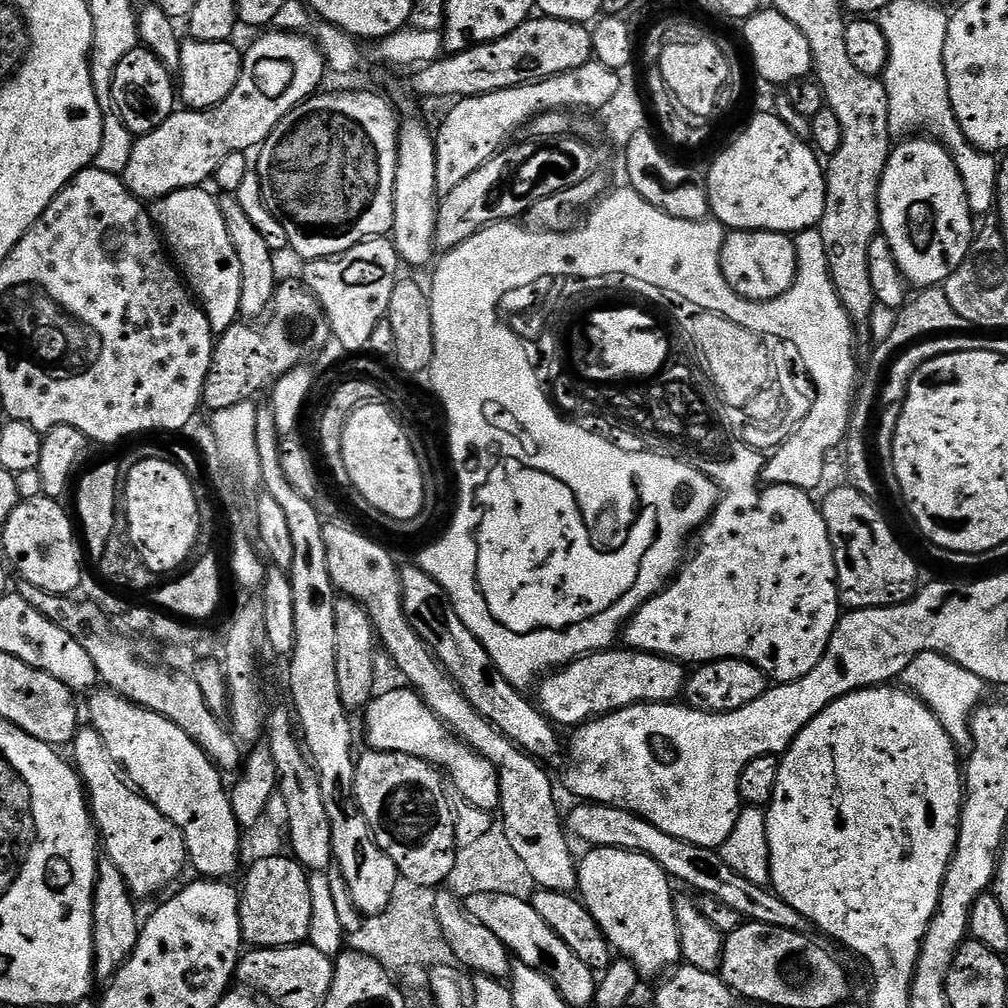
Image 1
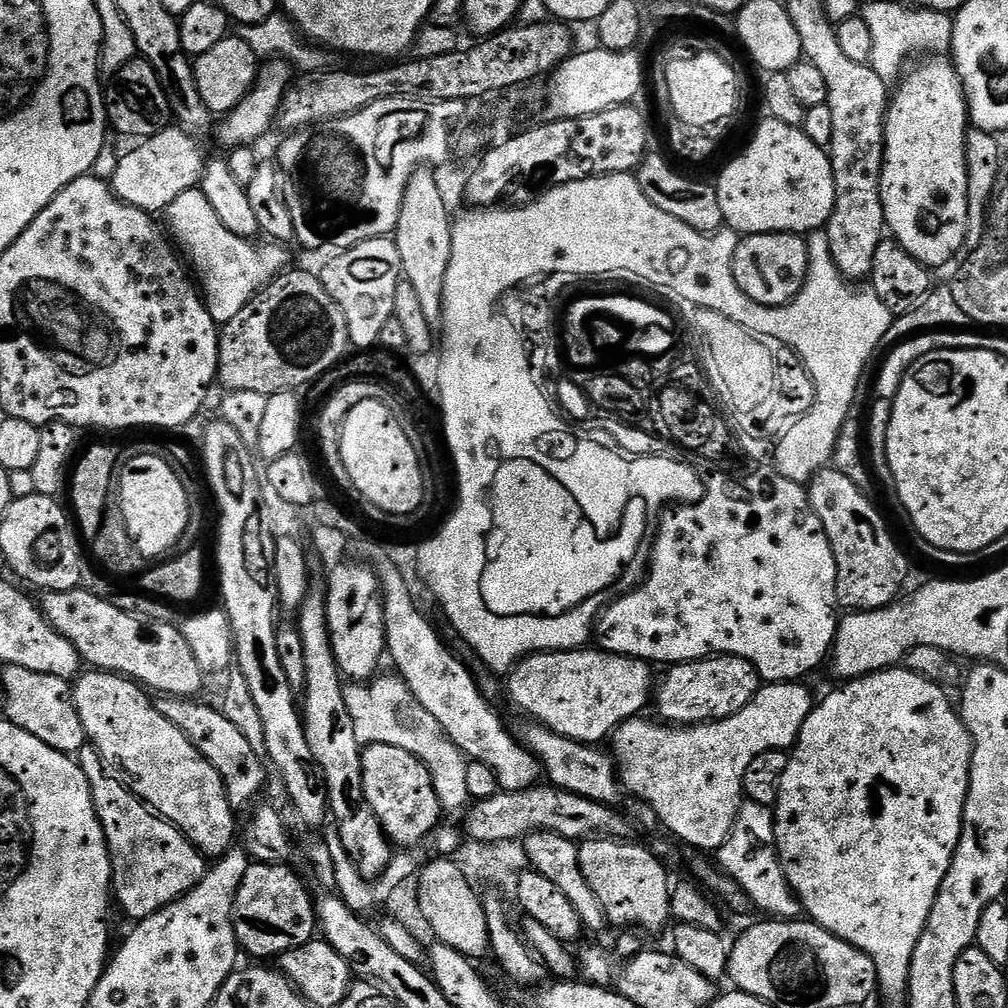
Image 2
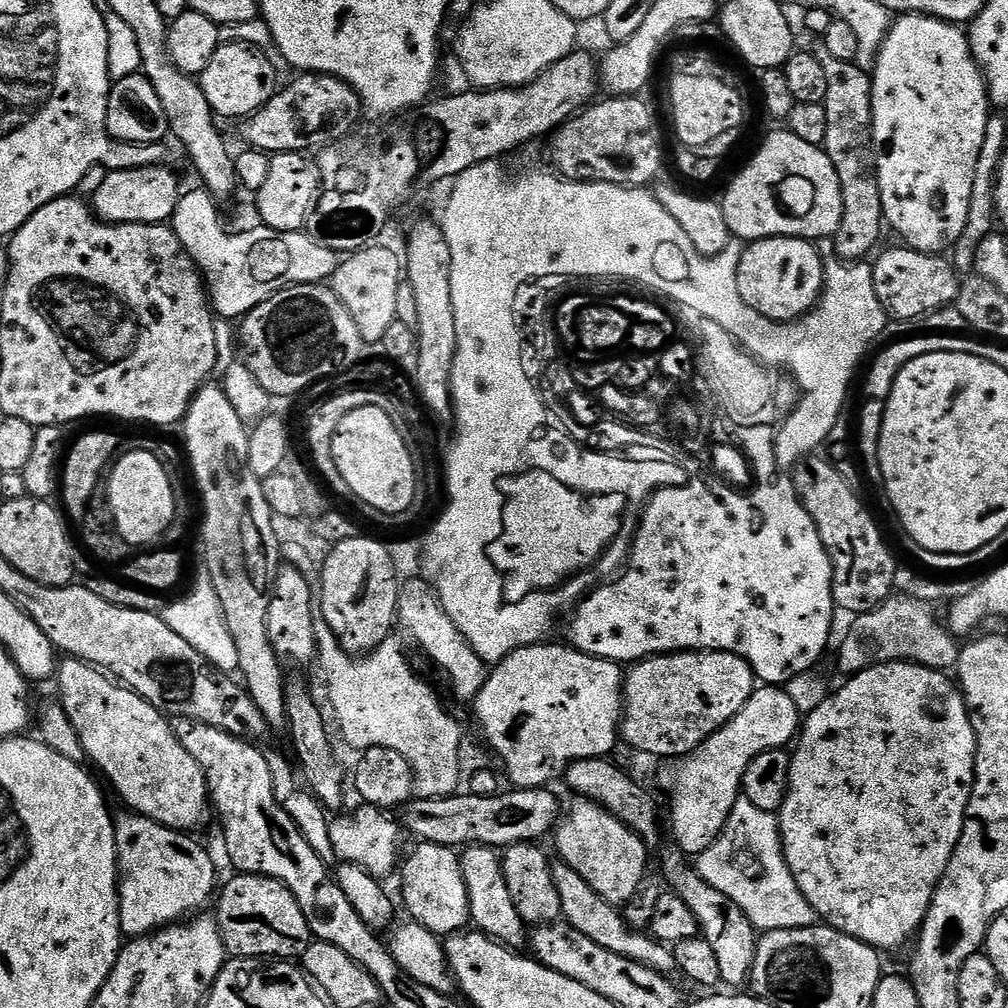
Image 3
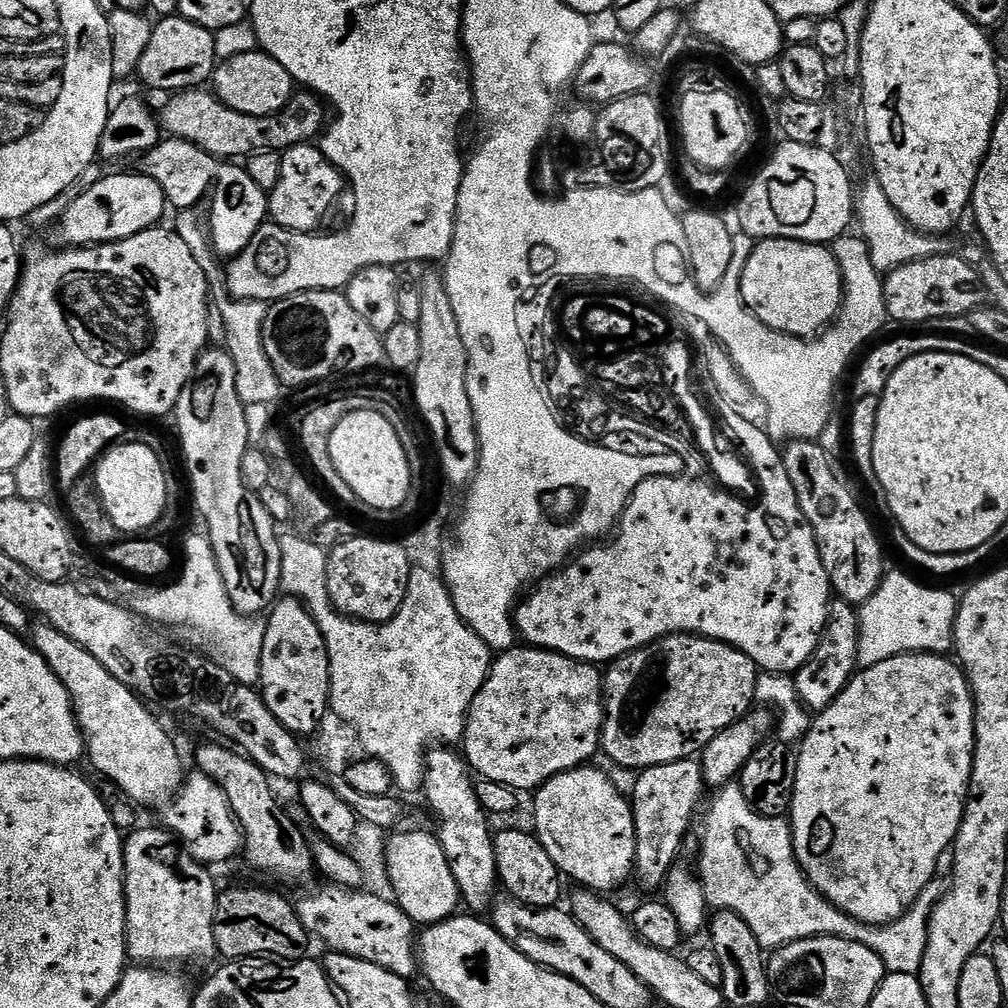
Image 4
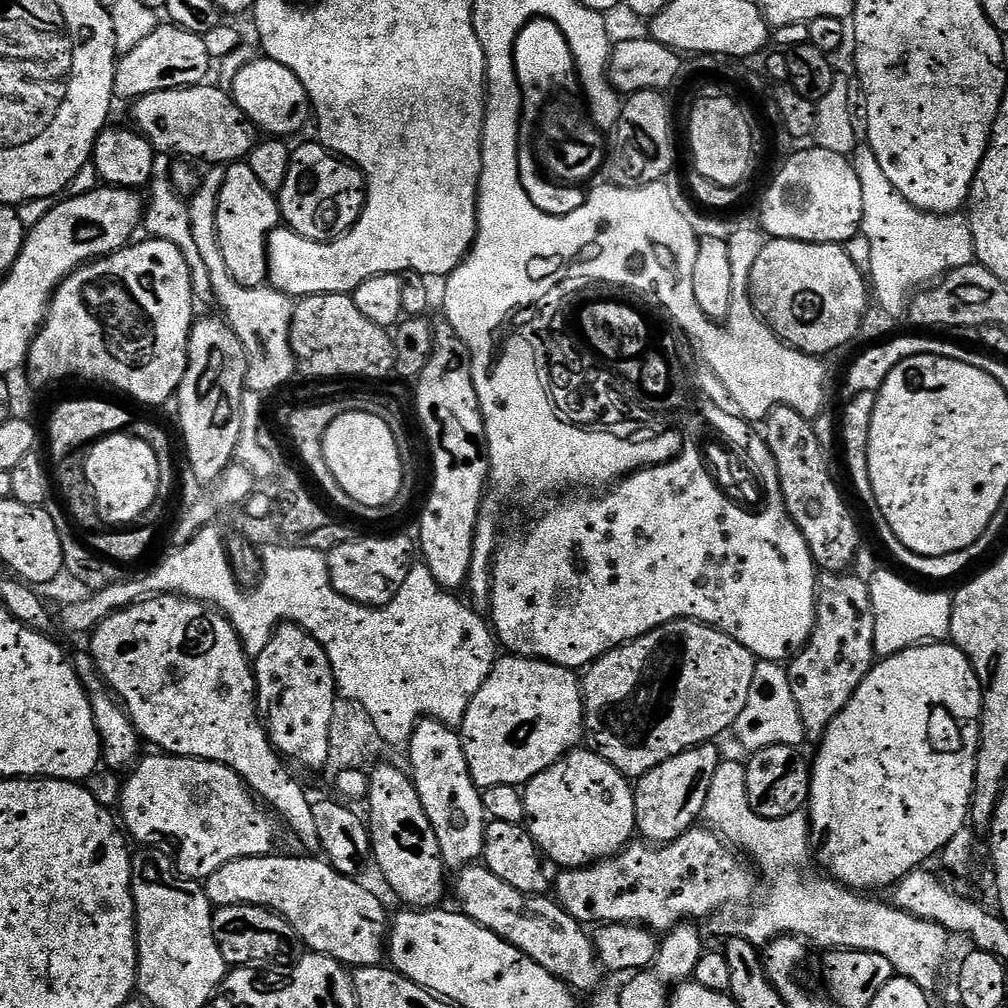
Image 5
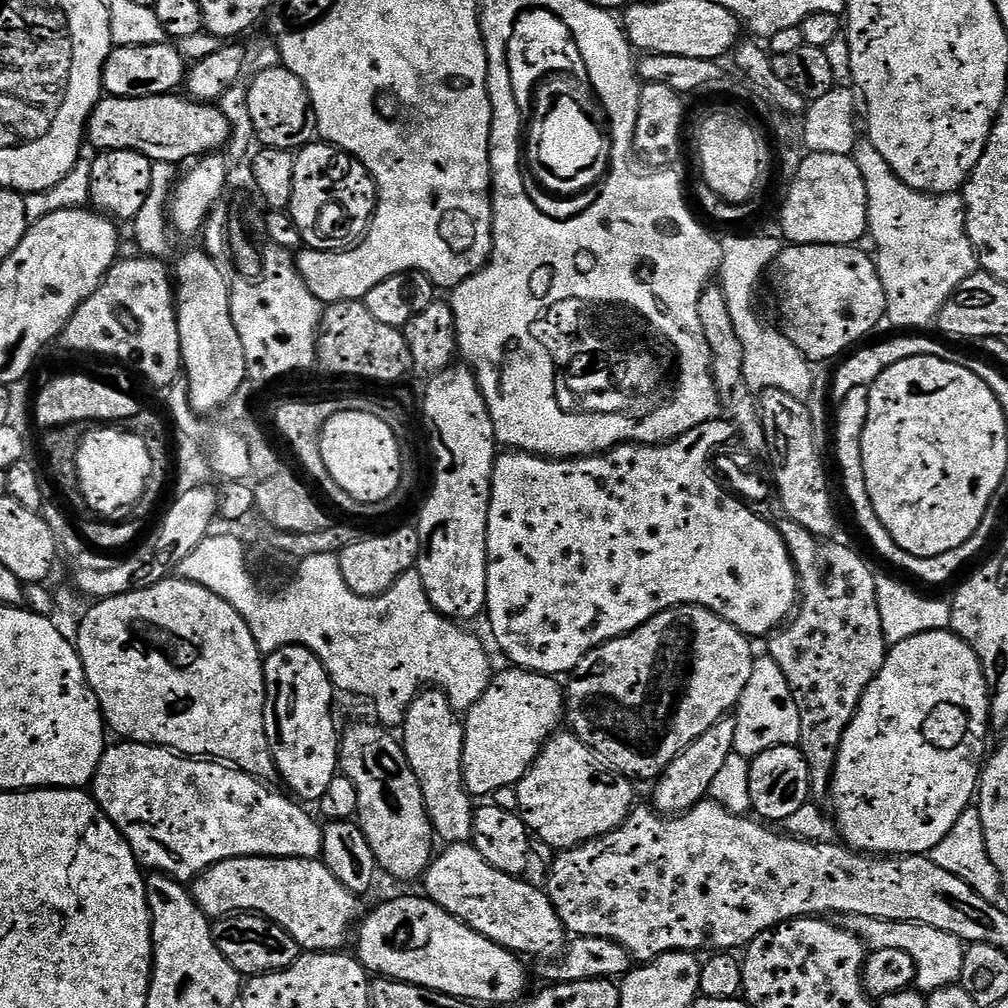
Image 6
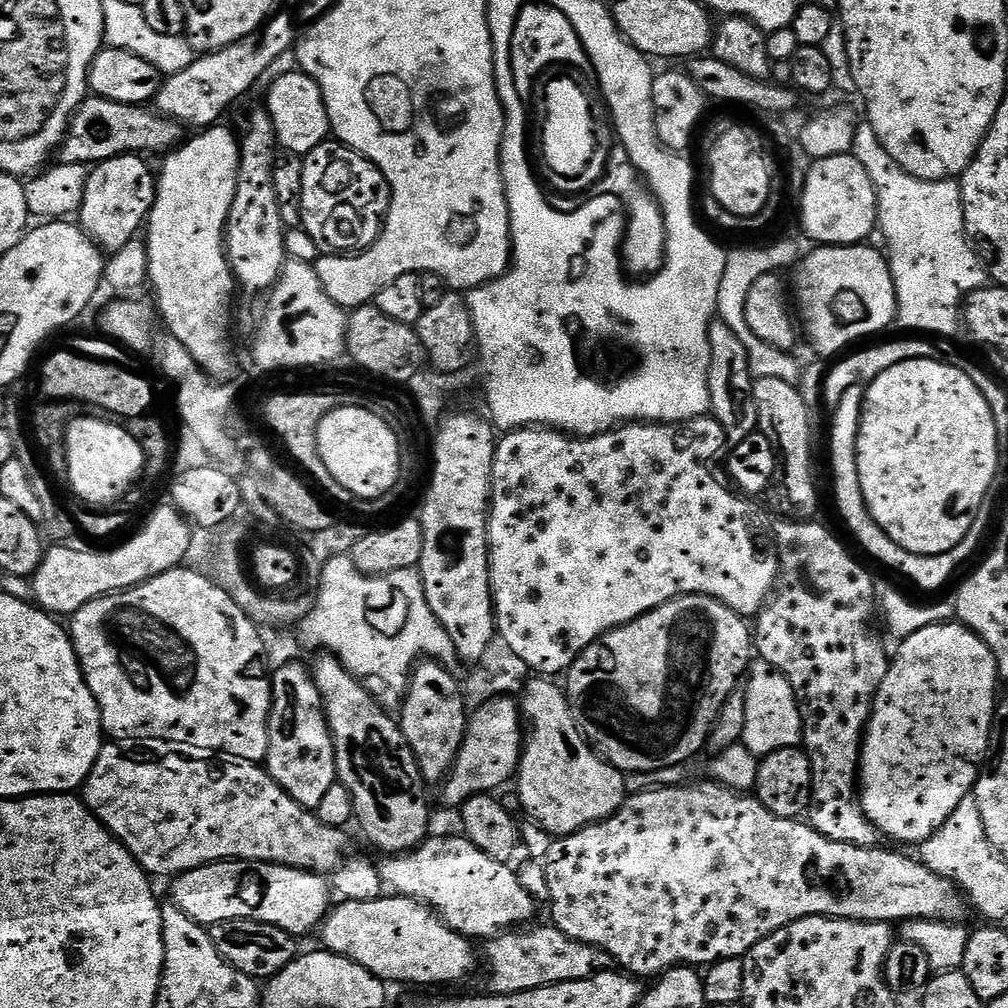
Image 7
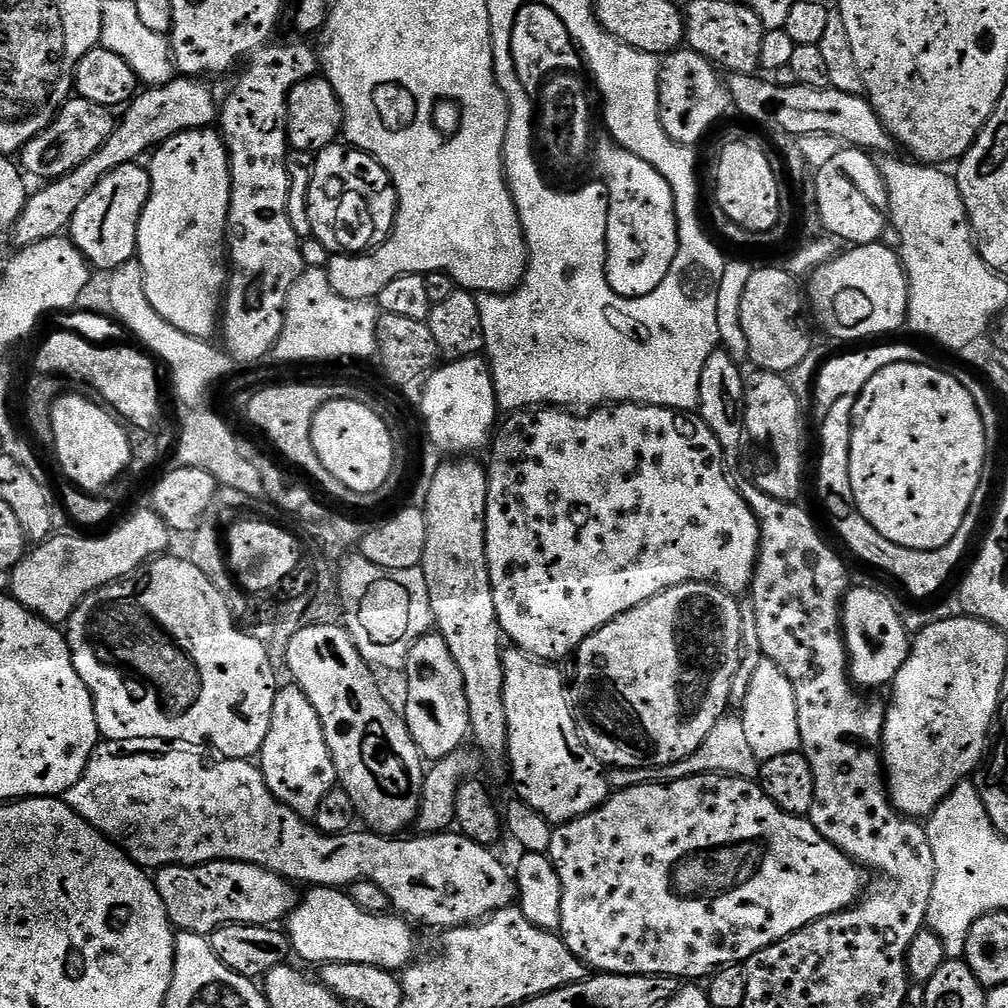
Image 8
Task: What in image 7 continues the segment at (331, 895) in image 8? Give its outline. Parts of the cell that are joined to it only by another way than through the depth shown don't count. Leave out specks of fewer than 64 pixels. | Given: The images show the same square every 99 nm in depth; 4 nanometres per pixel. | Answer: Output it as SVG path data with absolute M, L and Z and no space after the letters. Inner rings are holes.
M385 894L379 900L371 900L370 902L354 902L353 900L345 900L337 903L335 907L329 911L328 915L322 921L322 927L319 929L318 936L324 939L323 947L330 952L337 952L339 956L350 958L354 962L358 962L358 966L366 966L366 970L370 970L375 976L380 977L385 982L391 980L405 980L408 984L456 984L459 980L464 980L476 968L476 952L473 941L469 937L456 932L450 926L446 926L443 920L436 915L432 909L419 904L417 900L411 900L408 896L398 896L395 894Z

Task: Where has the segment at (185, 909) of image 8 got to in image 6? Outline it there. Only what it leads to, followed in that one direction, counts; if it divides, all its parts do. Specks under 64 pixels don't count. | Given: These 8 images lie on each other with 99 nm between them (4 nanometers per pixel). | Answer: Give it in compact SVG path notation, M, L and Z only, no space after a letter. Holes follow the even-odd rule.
M243 856L223 860L191 881L190 891L209 918L233 914L265 916L285 928L305 953L341 951L347 940L349 943L361 915L357 893L346 890L320 858Z

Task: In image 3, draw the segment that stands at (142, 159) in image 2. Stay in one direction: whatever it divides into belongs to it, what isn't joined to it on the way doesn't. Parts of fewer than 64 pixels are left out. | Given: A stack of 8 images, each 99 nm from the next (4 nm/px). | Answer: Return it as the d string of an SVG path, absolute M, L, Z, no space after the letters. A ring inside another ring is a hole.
M124 168L121 172L108 172L106 182L98 186L90 204L97 217L109 224L163 224L171 221L172 212L181 195L180 180L168 168Z

